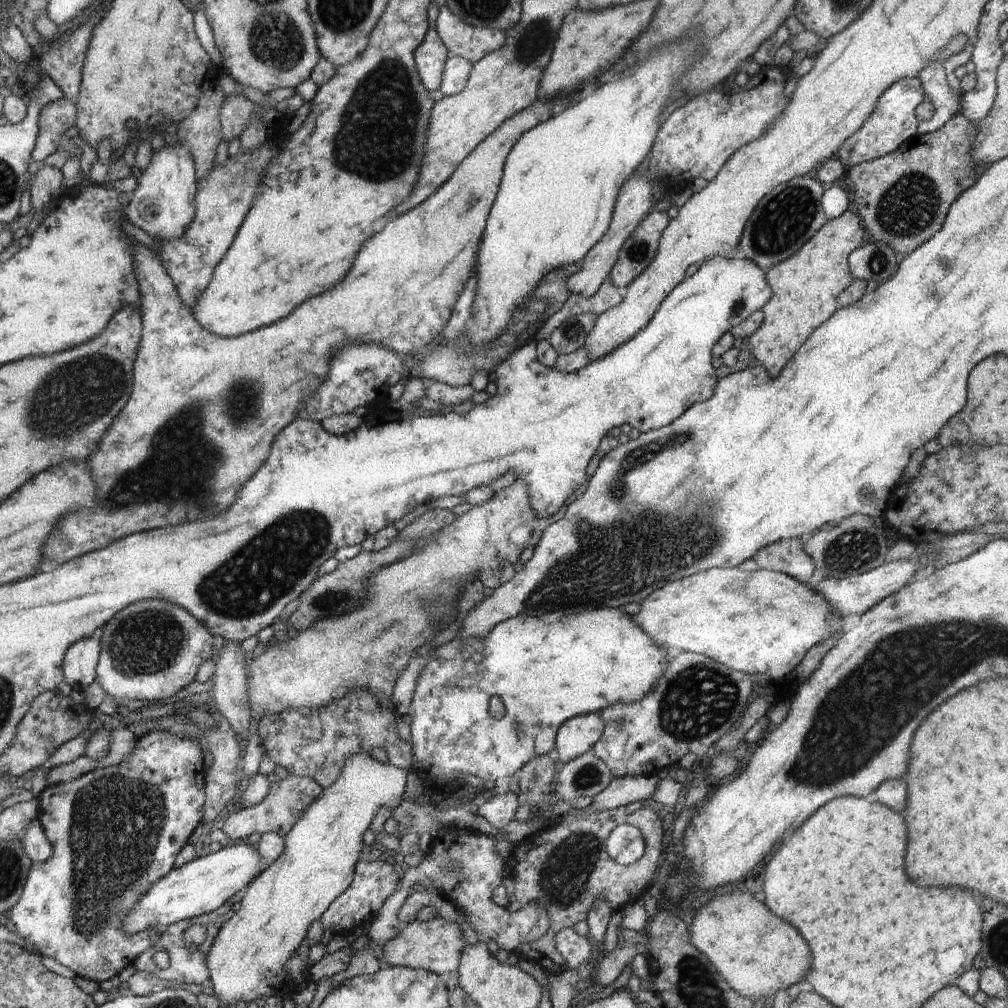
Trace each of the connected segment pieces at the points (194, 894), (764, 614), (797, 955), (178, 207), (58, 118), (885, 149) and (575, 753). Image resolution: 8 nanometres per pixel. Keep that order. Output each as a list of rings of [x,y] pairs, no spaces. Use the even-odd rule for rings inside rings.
[[[237,844],[194,859],[182,868],[172,869],[172,872],[152,884],[150,890],[132,906],[122,920],[122,932],[134,936],[148,928],[163,931],[170,924],[214,912],[262,872],[260,860],[262,858],[252,844]]]
[[[712,568],[662,586],[652,592],[632,620],[650,636],[650,640],[664,648],[682,652],[696,652],[708,656],[732,670],[748,675],[768,674],[772,682],[785,678],[800,664],[805,654],[821,642],[829,642],[844,633],[844,618],[834,612],[818,592],[796,578],[776,571],[757,569],[743,571],[736,568]]]
[[[734,892],[726,898],[714,896],[692,915],[690,944],[714,964],[728,986],[740,996],[754,1002],[765,1000],[769,1006],[776,992],[786,992],[792,984],[804,980],[812,960],[806,942],[788,922],[774,916],[748,892]]]
[[[180,142],[175,146],[165,145],[159,152],[152,153],[148,168],[142,171],[142,177],[137,180],[134,196],[122,214],[155,239],[156,243],[180,238],[196,216],[194,199],[198,192],[197,178],[190,150]]]
[[[66,98],[46,104],[39,113],[39,132],[31,158],[42,162],[50,154],[57,153],[60,148],[60,137],[68,128],[74,126],[74,122],[76,113],[72,111],[71,104]]]
[[[918,77],[902,78],[894,82],[888,90],[876,101],[874,112],[862,124],[862,128],[842,142],[835,158],[843,163],[845,170],[857,164],[872,161],[890,152],[894,152],[900,144],[917,135],[918,120],[915,115],[916,107],[926,100],[925,90]]]
[[[600,713],[575,716],[564,722],[556,734],[555,757],[564,763],[574,760],[590,749],[602,736],[604,722]]]

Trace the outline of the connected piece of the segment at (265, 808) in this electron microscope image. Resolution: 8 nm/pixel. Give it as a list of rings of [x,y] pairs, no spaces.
[[[288,773],[284,779],[278,778],[270,785],[268,796],[256,806],[241,808],[236,813],[232,813],[222,824],[221,829],[229,839],[246,840],[250,834],[264,834],[268,832],[278,833],[282,836],[292,830],[292,826],[300,820],[312,802],[321,796],[323,788],[314,782],[312,778],[294,776]]]

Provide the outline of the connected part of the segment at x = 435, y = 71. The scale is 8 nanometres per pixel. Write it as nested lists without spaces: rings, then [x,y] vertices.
[[[430,3],[428,8],[428,34],[422,40],[422,44],[414,50],[414,62],[420,82],[428,91],[440,90],[442,78],[444,78],[444,64],[449,57],[448,50],[438,36],[436,21],[439,9],[436,4]]]

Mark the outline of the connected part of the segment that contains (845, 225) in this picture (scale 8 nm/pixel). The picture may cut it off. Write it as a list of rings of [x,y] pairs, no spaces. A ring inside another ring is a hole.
[[[846,210],[840,218],[828,219],[794,256],[765,272],[772,298],[761,308],[764,312],[762,326],[749,336],[744,346],[750,348],[752,356],[766,368],[770,378],[778,378],[780,370],[808,340],[808,336],[838,310],[836,298],[850,286],[853,279],[847,258],[867,239],[860,218]]]

